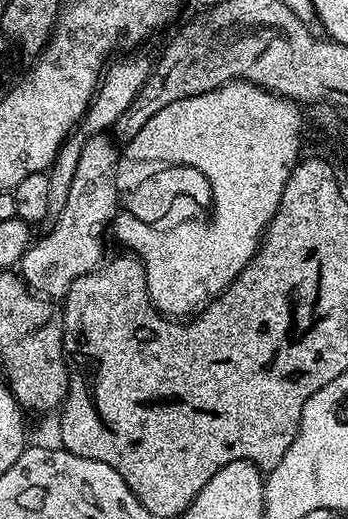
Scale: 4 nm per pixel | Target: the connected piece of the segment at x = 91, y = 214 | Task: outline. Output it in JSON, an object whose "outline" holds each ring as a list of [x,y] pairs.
{"outline":[[[105,133],[91,135],[84,140],[65,206],[54,218],[53,229],[40,240],[34,240],[24,253],[19,264],[21,277],[40,296],[50,299],[66,298],[77,277],[87,275],[104,262],[103,233],[118,210],[117,187],[114,183],[119,165],[116,148],[118,146],[114,140]]]}

